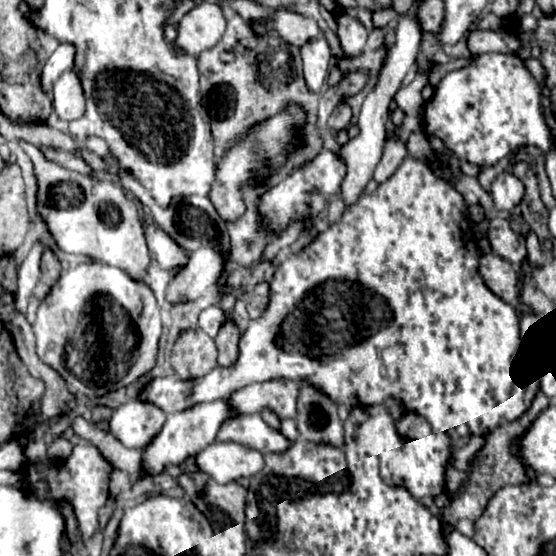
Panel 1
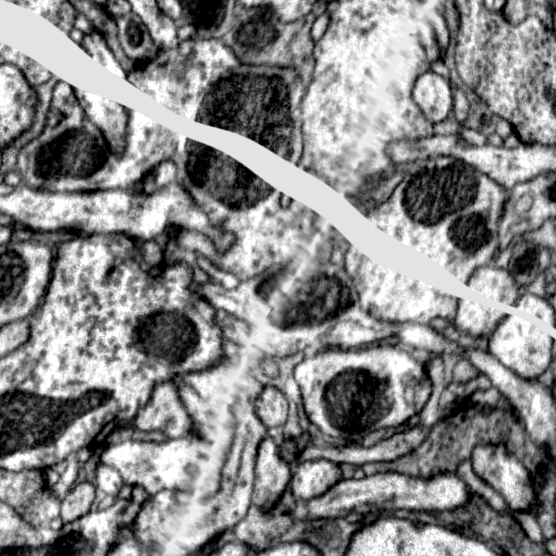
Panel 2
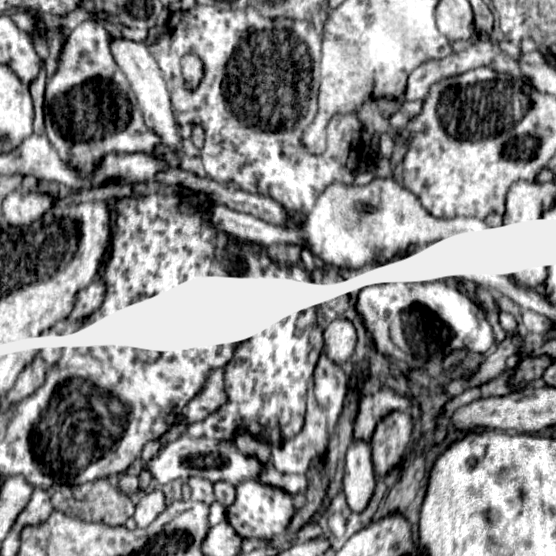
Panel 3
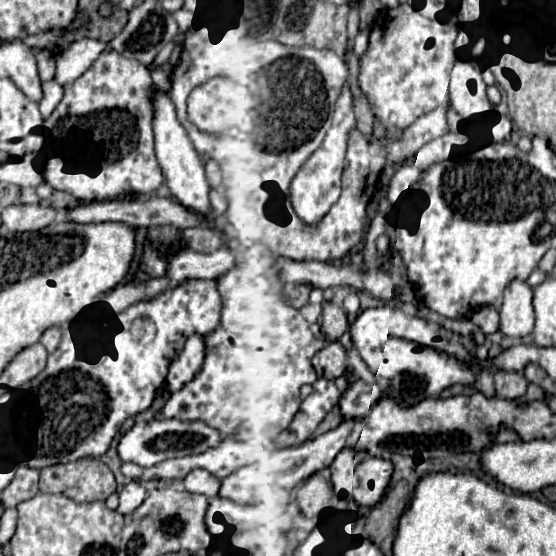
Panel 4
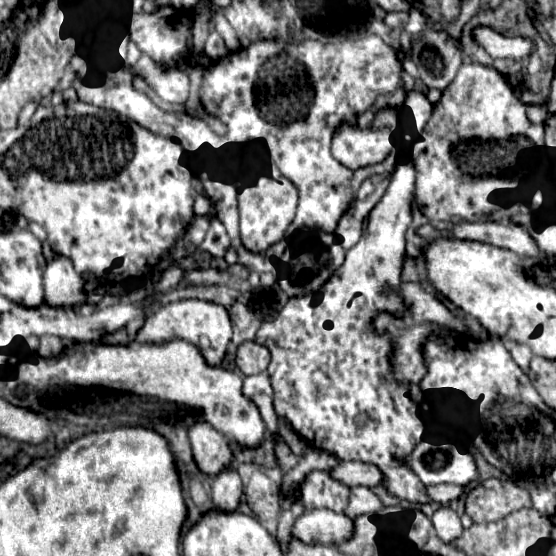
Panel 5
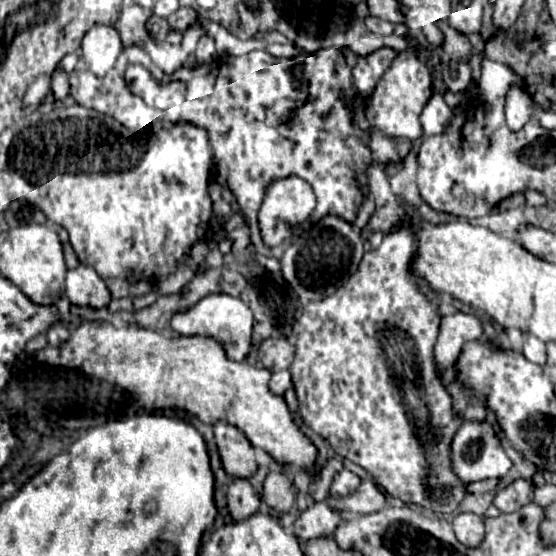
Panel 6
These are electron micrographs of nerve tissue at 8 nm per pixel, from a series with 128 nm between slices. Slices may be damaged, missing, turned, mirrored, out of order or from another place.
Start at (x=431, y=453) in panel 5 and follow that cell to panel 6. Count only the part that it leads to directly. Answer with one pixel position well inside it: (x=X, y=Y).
(x=478, y=455)

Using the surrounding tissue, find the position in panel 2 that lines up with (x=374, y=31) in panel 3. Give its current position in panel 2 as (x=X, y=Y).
(x=362, y=70)

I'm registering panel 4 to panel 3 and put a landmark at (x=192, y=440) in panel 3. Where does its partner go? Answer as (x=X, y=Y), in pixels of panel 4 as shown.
(x=185, y=418)

